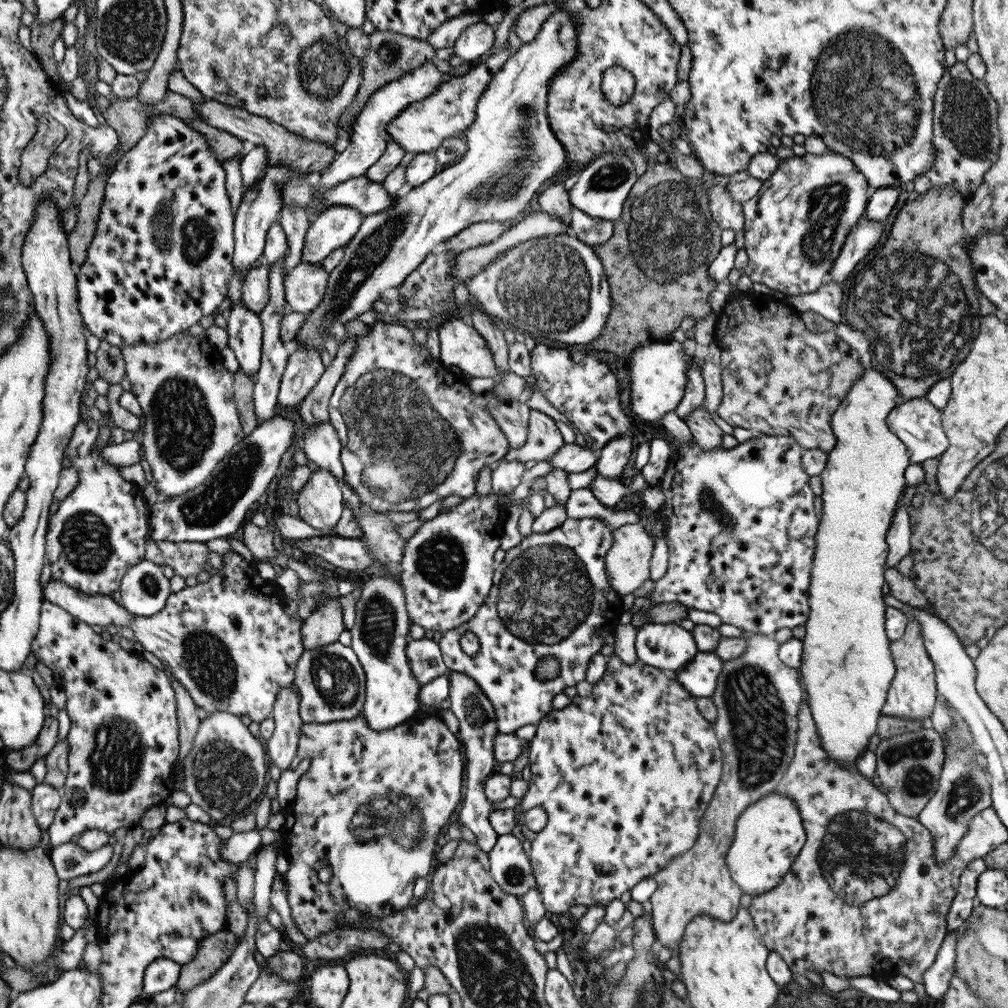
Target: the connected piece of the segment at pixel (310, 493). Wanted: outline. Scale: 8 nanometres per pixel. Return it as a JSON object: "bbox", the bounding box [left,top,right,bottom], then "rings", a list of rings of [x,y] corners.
{"bbox":[293,468,343,528],"rings":[[[319,468],[312,471],[304,488],[293,496],[296,516],[312,528],[334,528],[342,516],[343,494],[334,474]]]}

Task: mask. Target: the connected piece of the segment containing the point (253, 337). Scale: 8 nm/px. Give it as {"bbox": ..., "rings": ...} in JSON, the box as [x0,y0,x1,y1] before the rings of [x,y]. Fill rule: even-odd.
{"bbox":[228,300,263,378],"rings":[[[244,300],[231,306],[228,321],[228,346],[234,351],[238,367],[244,374],[256,378],[262,364],[263,331],[260,312],[252,312]]]}

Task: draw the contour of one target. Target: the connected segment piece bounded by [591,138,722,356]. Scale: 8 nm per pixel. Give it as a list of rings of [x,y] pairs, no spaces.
[[[648,139],[644,145],[647,169],[637,178],[631,194],[624,202],[620,218],[614,222],[610,241],[596,246],[610,286],[612,311],[600,336],[591,342],[597,351],[623,356],[642,346],[642,343],[668,341],[686,316],[694,321],[707,318],[711,312],[710,293],[720,286],[708,276],[708,267],[722,247],[722,230],[710,212],[708,190],[702,182],[683,176],[660,157],[658,145]]]

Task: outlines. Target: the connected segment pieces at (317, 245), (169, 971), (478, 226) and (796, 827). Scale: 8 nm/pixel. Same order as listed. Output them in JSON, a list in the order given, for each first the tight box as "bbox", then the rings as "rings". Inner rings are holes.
[{"bbox":[301,206,363,264],"rings":[[[330,206],[312,219],[309,225],[301,262],[321,264],[322,260],[348,244],[358,232],[363,215],[350,206]]]},{"bbox":[143,959,182,999],"rings":[[[170,959],[151,962],[144,972],[143,984],[145,998],[149,999],[156,992],[170,990],[177,983],[182,965]]]},{"bbox":[443,222,506,252],"rings":[[[475,222],[456,234],[454,238],[444,242],[443,250],[454,249],[456,252],[462,252],[476,246],[490,244],[492,240],[500,238],[506,232],[506,222]]]},{"bbox":[727,792,806,897],"rings":[[[778,792],[748,806],[736,821],[735,838],[728,852],[727,866],[732,880],[742,892],[756,897],[776,888],[788,874],[806,842],[806,832],[797,805]]]}]

